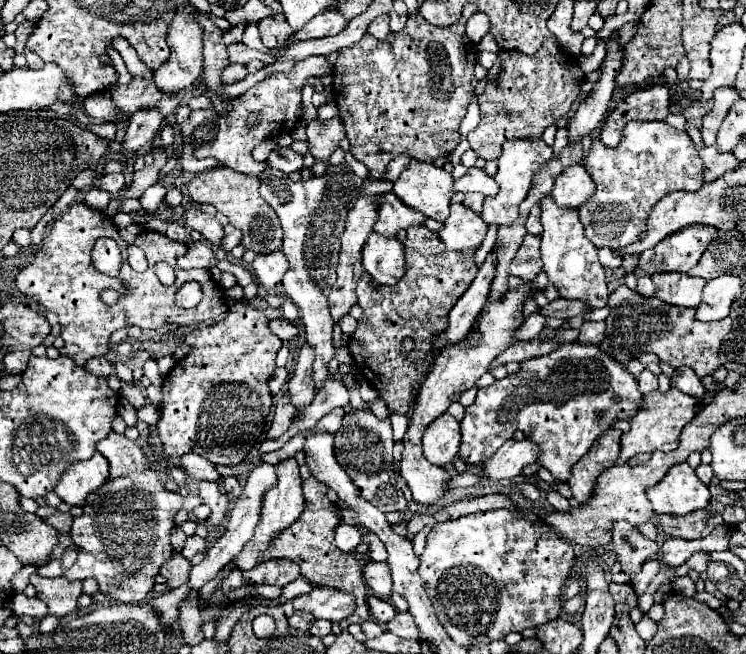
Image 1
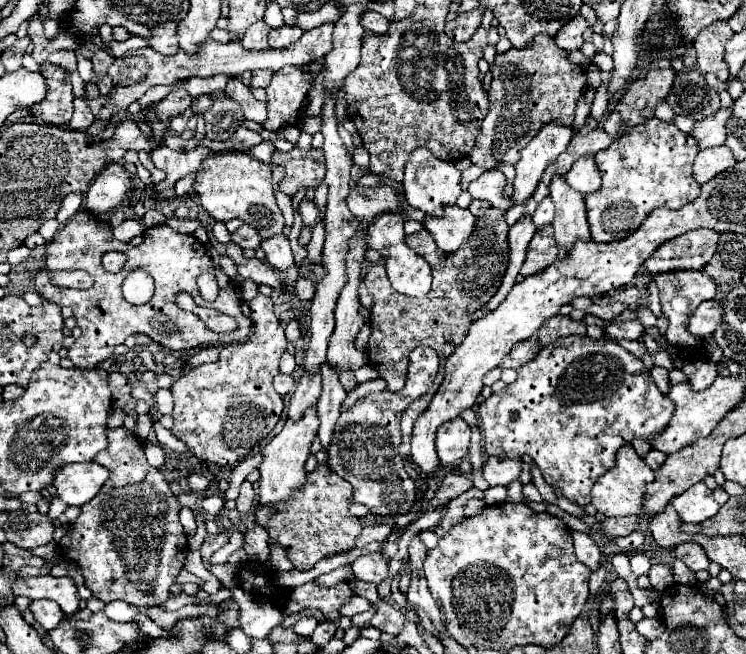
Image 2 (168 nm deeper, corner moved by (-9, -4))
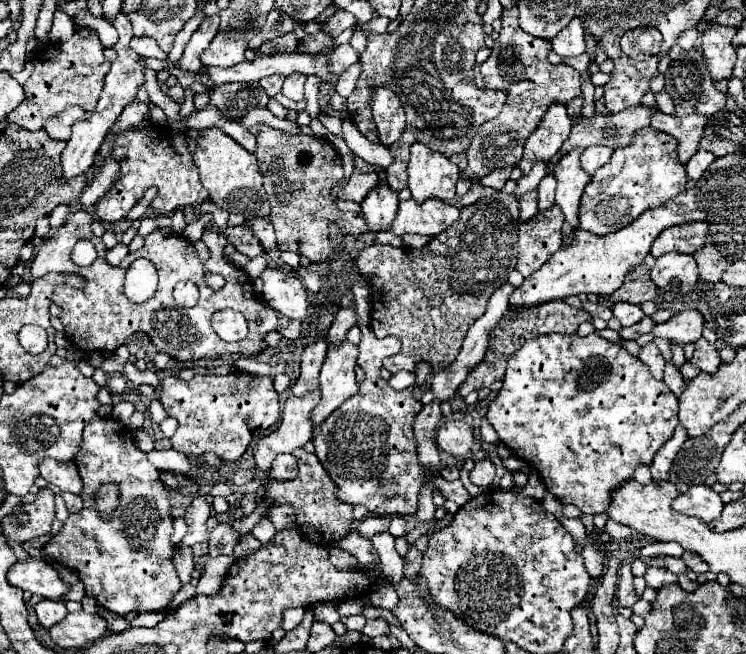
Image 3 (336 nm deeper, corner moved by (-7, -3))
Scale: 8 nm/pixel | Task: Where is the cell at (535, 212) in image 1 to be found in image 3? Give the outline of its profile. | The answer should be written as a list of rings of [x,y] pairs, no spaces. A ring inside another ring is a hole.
[[[547,175],[541,183],[539,183],[539,209],[549,209],[549,205],[555,203],[555,183],[557,179],[553,175]]]

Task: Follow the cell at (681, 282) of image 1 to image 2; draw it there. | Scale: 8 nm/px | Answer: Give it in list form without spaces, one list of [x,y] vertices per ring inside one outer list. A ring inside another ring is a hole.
[[[675,270],[675,272],[667,272],[667,274],[659,274],[655,276],[655,284],[659,288],[659,296],[661,296],[661,308],[663,314],[669,318],[669,328],[667,328],[667,340],[673,346],[691,346],[691,342],[701,342],[699,338],[693,338],[687,330],[687,322],[689,316],[695,312],[695,308],[703,302],[703,300],[711,300],[715,296],[715,282],[697,270]]]

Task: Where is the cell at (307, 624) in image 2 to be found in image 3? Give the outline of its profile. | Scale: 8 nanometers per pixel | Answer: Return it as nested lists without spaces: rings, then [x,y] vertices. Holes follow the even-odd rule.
[[[291,607],[291,609],[285,609],[281,627],[283,627],[285,631],[291,631],[291,629],[295,629],[295,627],[301,623],[303,615],[305,615],[305,609],[303,609],[303,607]]]

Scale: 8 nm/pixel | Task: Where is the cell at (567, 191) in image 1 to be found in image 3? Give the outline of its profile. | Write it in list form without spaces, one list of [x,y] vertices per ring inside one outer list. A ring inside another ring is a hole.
[[[597,145],[595,147],[587,147],[583,151],[583,155],[581,155],[581,165],[589,175],[593,175],[599,167],[609,163],[611,155],[613,155],[613,149],[609,149],[609,147],[597,147]]]

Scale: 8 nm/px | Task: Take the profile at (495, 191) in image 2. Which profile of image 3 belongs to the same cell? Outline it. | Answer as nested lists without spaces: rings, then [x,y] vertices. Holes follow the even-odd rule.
[[[507,165],[507,167],[503,167],[503,169],[497,169],[497,171],[489,173],[489,175],[485,175],[485,177],[481,179],[481,183],[499,191],[499,189],[503,189],[503,185],[505,185],[505,181],[509,179],[511,171],[513,171],[513,165]]]

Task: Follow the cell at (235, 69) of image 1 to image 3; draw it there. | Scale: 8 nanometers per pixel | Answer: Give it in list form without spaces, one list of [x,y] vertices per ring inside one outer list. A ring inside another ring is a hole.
[[[269,75],[269,77],[265,77],[265,79],[261,79],[259,83],[261,83],[261,87],[267,91],[267,95],[269,97],[275,97],[279,91],[281,91],[281,85],[283,85],[283,77],[279,77],[279,75]]]

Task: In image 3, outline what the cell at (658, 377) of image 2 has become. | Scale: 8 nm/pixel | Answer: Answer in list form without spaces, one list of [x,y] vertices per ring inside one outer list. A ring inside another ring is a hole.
[[[647,343],[645,347],[641,347],[641,351],[639,351],[637,357],[649,367],[649,371],[653,373],[653,377],[663,379],[665,359],[663,359],[663,355],[661,355],[661,351],[659,351],[659,347],[655,343]]]

